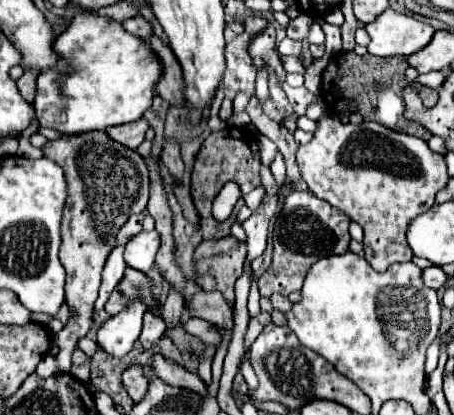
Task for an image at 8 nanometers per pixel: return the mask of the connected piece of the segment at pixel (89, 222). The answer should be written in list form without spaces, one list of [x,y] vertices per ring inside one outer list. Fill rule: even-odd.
[[[103,131],[87,135],[65,135],[59,141],[49,141],[43,147],[47,159],[57,161],[69,183],[69,203],[65,205],[65,217],[61,223],[61,251],[59,259],[67,271],[65,303],[69,305],[69,321],[53,337],[59,345],[57,367],[63,373],[71,371],[71,353],[79,337],[85,337],[93,327],[93,303],[101,283],[105,259],[115,243],[115,235],[121,225],[133,215],[143,213],[149,201],[149,175],[143,157],[117,145]]]

